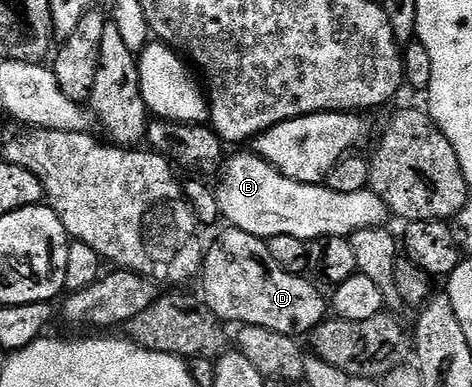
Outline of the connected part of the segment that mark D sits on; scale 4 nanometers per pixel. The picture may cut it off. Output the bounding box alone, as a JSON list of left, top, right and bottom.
[201,227,328,337]

